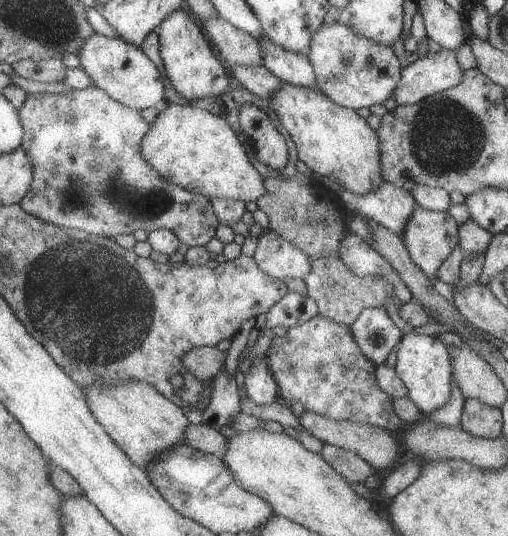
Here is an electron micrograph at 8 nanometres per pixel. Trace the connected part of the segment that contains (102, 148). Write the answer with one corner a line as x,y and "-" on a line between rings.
95,85
65,94
27,95
18,113
25,129
22,147
34,162
35,180
30,193
20,203
23,210
45,222
107,238
122,234
134,235
139,230
149,233
170,230
189,248
207,245
216,237
223,224
214,211
211,199
169,182
142,155
143,141
150,133
152,125
139,112
112,99

